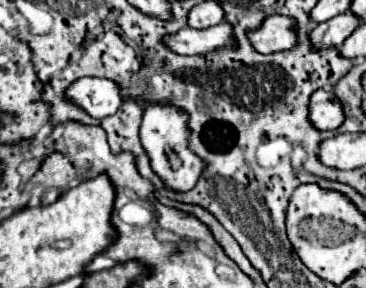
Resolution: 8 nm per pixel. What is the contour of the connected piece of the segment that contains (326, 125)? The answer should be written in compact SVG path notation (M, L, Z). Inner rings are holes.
M318 89L310 95L308 121L318 131L334 131L338 125L342 125L344 121L342 107L338 105L336 97L330 91Z

